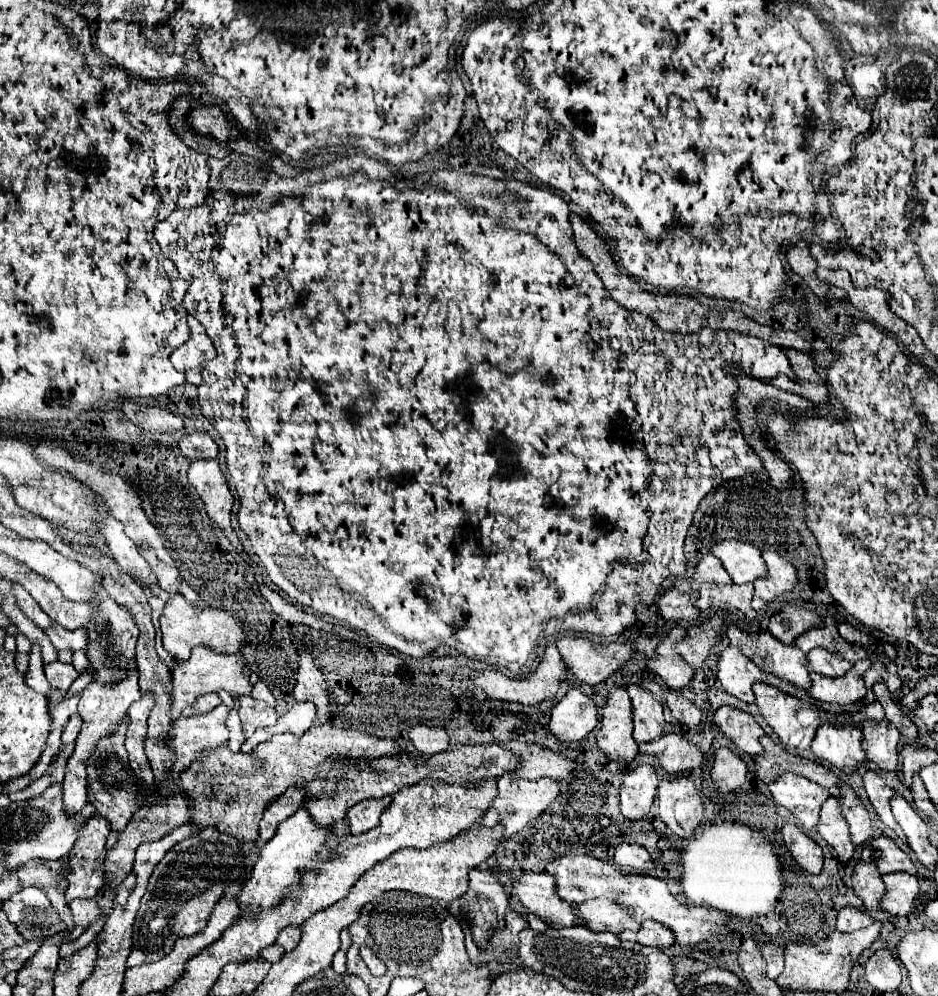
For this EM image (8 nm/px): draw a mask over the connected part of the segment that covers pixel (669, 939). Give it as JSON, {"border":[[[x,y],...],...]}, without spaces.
{"border":[[[645,921],[637,933],[625,931],[621,935],[629,937],[631,941],[637,941],[637,943],[643,943],[643,945],[651,945],[651,947],[659,947],[659,949],[671,947],[675,943],[675,935],[669,929],[665,929],[663,925],[659,925],[657,921]]]}

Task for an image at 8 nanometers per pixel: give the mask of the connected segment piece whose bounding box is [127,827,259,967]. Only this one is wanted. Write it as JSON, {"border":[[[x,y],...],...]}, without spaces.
{"border":[[[207,827],[203,833],[177,843],[157,863],[133,923],[133,949],[127,967],[159,961],[173,949],[177,939],[205,929],[215,903],[223,895],[223,887],[247,873],[249,865],[255,865],[259,859],[259,847],[255,843],[241,843],[241,839],[227,837],[213,829],[215,827]]]}

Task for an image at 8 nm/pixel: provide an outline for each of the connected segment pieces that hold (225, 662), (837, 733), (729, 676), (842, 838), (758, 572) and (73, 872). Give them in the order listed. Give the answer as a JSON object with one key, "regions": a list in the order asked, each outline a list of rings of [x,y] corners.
{"regions":[[[[195,647],[195,651],[191,653],[191,657],[179,665],[175,665],[173,671],[173,695],[171,695],[171,715],[173,719],[181,717],[183,709],[193,705],[193,701],[197,701],[197,697],[211,693],[211,691],[219,691],[225,689],[233,695],[251,695],[251,681],[245,675],[247,669],[247,659],[241,653],[217,653],[215,649],[209,647]]],[[[821,725],[811,743],[811,749],[821,761],[841,769],[845,775],[851,775],[865,765],[861,729],[857,725]]],[[[731,645],[719,653],[717,667],[717,679],[721,681],[721,687],[745,703],[753,703],[751,685],[755,681],[769,683],[769,675],[757,669],[757,665],[753,665],[741,651],[737,651]]],[[[829,797],[829,799],[825,801],[825,805],[821,805],[819,823],[817,823],[817,827],[815,827],[815,833],[819,833],[819,835],[827,841],[827,845],[831,845],[831,847],[835,849],[837,857],[839,857],[843,863],[847,863],[847,861],[853,857],[855,845],[851,843],[847,821],[845,821],[845,817],[841,815],[835,797]]],[[[729,539],[715,545],[713,555],[721,559],[723,567],[737,585],[753,583],[755,579],[767,577],[767,565],[761,557],[761,551],[749,543],[739,543]]],[[[93,815],[91,819],[85,821],[81,835],[71,849],[73,855],[67,855],[67,859],[63,859],[63,863],[65,863],[63,877],[69,881],[67,901],[91,899],[103,889],[103,885],[105,885],[105,879],[103,879],[105,877],[105,865],[103,865],[105,863],[105,841],[107,841],[109,833],[111,833],[111,827],[109,827],[109,821],[105,821],[105,817]]]]}

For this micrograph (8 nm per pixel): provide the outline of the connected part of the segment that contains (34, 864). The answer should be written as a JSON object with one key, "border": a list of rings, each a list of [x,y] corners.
{"border":[[[31,859],[27,865],[21,867],[21,887],[39,887],[49,897],[53,897],[53,905],[57,907],[59,917],[65,921],[67,929],[73,929],[73,915],[71,909],[65,903],[65,879],[59,877],[59,871],[63,869],[61,861],[43,861],[43,859]]]}

